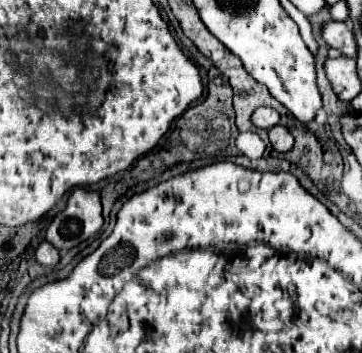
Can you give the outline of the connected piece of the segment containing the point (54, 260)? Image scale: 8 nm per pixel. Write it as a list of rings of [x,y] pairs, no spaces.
[[[43,241],[39,247],[37,247],[37,261],[41,265],[57,265],[59,263],[59,251],[55,247],[49,245],[49,241]]]

